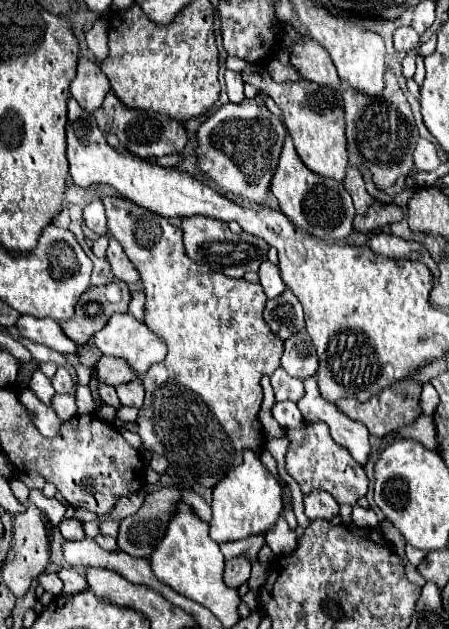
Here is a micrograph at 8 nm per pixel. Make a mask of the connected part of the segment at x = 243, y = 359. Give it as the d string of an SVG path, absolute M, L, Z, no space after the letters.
M106 196L102 198L104 206L106 206L106 216L108 216L108 230L110 230L110 236L114 236L126 256L130 258L130 262L136 266L136 270L140 272L140 280L142 280L142 286L144 286L144 294L146 294L146 306L144 306L144 322L148 324L148 328L156 330L156 334L160 334L168 346L168 354L162 362L158 362L156 366L150 366L148 372L142 376L142 384L146 388L146 398L144 398L144 406L140 408L140 414L138 414L138 434L142 438L142 444L154 452L154 454L160 454L164 456L168 462L170 462L170 472L176 474L178 478L182 478L186 484L202 484L202 486L208 486L208 488L214 488L216 482L236 464L242 462L242 452L246 448L250 450L262 450L262 440L264 440L264 430L262 430L262 424L258 422L258 410L260 410L260 404L262 404L262 386L260 386L260 380L262 376L272 376L276 368L280 368L280 356L282 356L282 342L280 338L276 338L276 334L268 334L268 324L264 322L262 318L262 312L264 312L264 306L266 306L266 294L262 290L260 284L250 284L246 280L234 280L234 278L228 278L224 274L218 274L218 272L212 272L208 270L208 266L200 266L196 262L192 262L186 254L184 254L184 244L182 244L182 234L180 234L180 228L176 224L170 224L168 218L164 216L158 216L146 208L140 208L136 206L134 202L126 200L126 198L118 198L118 196Z

